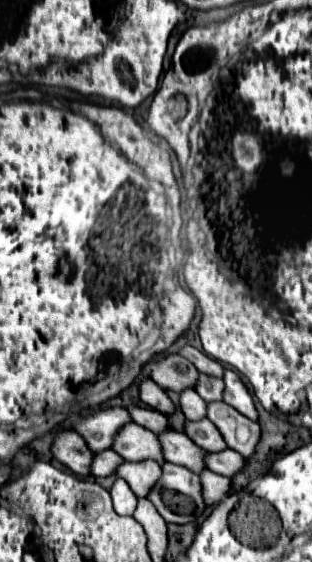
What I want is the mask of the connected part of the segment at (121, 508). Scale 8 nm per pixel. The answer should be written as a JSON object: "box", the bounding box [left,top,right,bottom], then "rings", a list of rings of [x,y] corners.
{"box":[110,479,136,515],"rings":[[[116,479],[116,483],[110,489],[112,495],[112,503],[114,503],[114,511],[118,515],[132,515],[136,509],[136,495],[130,491],[128,483],[124,483],[124,479]]]}

